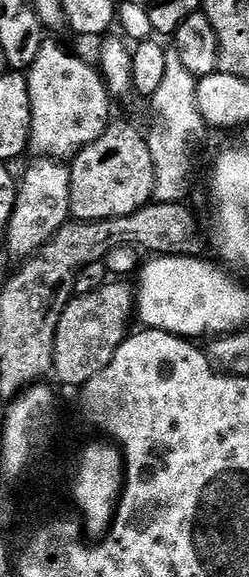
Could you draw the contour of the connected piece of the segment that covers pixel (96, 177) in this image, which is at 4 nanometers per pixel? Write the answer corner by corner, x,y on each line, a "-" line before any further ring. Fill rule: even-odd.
112,120
101,139
93,139
89,147
73,158
70,167
69,203
71,217
76,221
117,219
152,204
154,165
149,143
146,136
127,121

